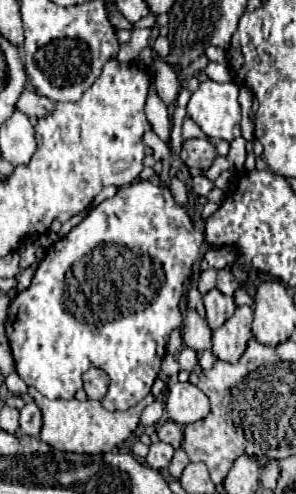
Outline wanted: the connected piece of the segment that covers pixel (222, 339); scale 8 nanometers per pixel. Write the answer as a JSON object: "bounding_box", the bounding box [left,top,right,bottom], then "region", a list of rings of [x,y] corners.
{"bounding_box":[212,306,252,362],"region":[[[238,306],[234,316],[228,318],[218,330],[212,332],[212,354],[224,362],[238,362],[252,338],[252,308]]]}

